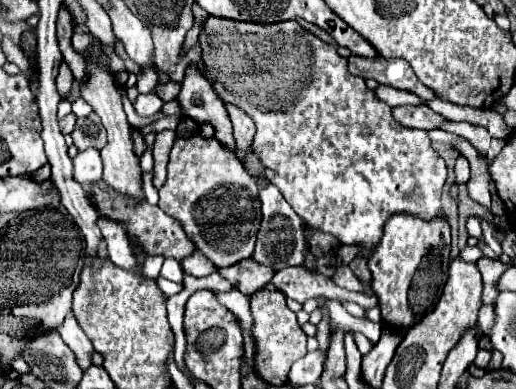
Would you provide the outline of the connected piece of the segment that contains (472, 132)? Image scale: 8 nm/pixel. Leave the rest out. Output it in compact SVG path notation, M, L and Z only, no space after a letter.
M446 120L441 129L464 137L480 155L485 156L487 154L488 146L492 138L485 127L473 125L468 122L453 122Z

